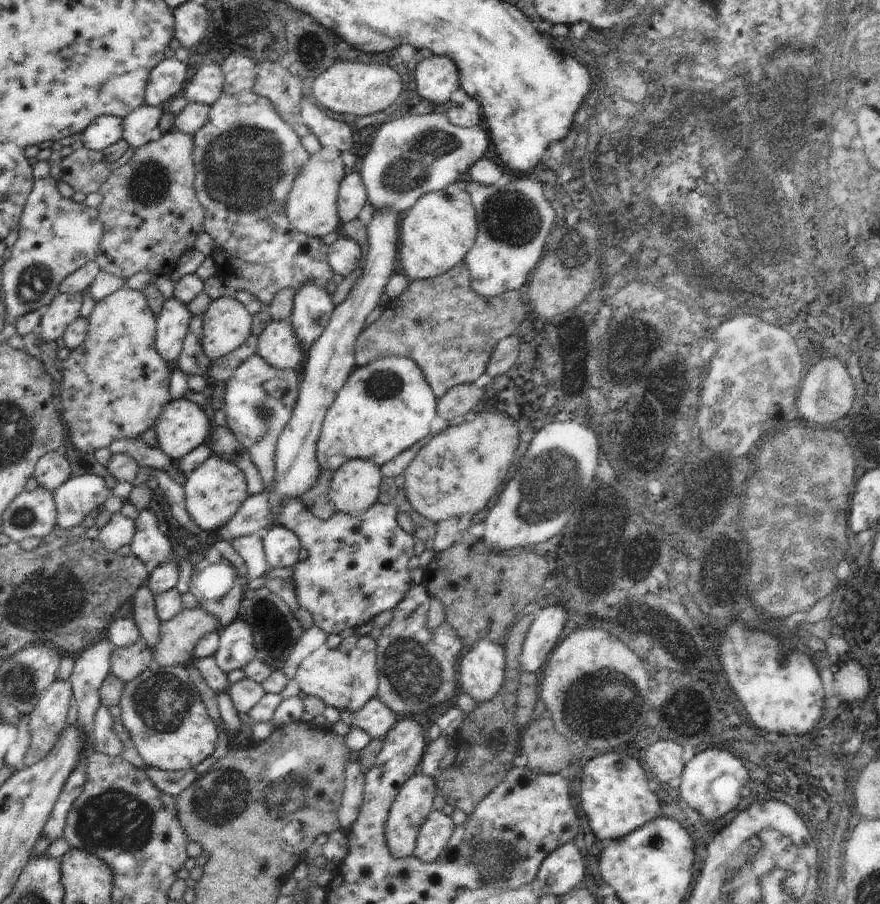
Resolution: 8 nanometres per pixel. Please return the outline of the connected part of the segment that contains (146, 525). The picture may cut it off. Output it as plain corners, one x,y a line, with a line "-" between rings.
150,508
142,509
133,521
136,530
131,540
131,550
144,564
148,561
156,561
158,564
168,560
176,561
171,558
172,547
167,536
158,531
158,520
154,511

